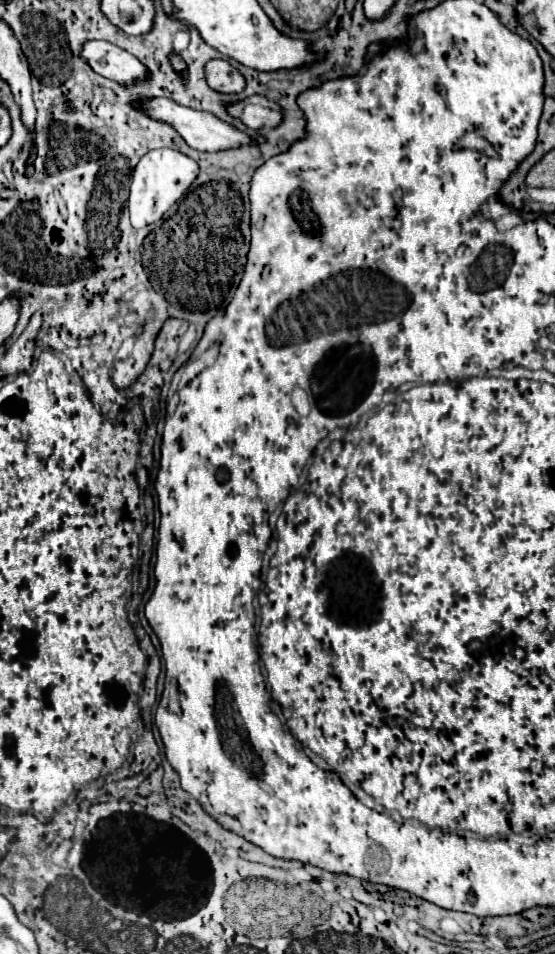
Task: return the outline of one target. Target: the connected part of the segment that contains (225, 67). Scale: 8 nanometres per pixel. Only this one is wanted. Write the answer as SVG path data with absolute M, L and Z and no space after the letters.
M210 60L210 62L206 62L204 74L206 74L208 86L216 92L234 94L234 92L244 90L244 86L246 86L244 76L236 68L232 68L228 64L228 60Z

